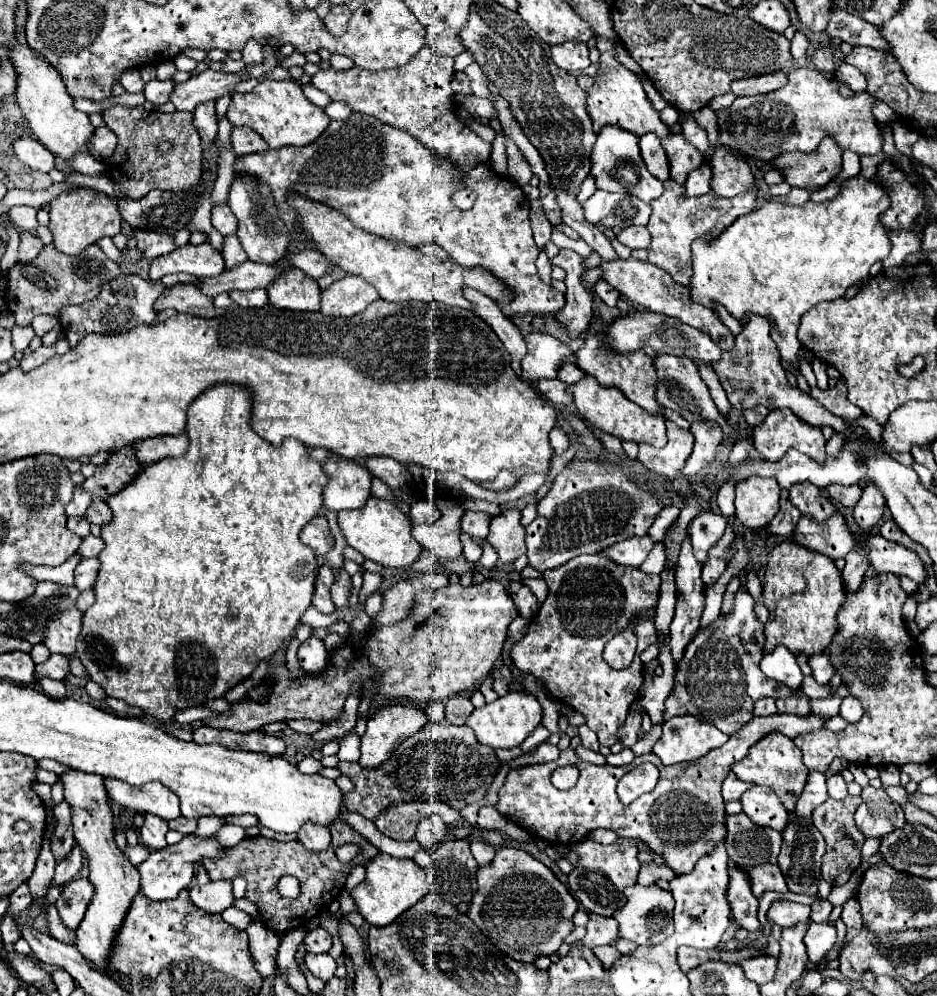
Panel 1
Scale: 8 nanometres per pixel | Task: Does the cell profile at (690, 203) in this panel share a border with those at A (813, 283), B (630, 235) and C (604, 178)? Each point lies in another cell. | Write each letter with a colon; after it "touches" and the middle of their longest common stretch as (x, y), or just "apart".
A: touches (712, 237)
B: touches (650, 236)
C: touches (660, 195)

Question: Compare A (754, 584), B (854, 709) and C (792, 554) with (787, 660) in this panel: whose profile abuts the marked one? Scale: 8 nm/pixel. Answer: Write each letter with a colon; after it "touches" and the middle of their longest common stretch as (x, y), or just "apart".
A: apart
B: apart
C: touches (782, 646)

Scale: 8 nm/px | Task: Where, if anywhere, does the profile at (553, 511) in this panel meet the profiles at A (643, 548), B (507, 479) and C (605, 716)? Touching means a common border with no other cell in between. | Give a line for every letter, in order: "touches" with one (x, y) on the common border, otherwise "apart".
A: touches (624, 540)
B: apart
C: touches (570, 559)

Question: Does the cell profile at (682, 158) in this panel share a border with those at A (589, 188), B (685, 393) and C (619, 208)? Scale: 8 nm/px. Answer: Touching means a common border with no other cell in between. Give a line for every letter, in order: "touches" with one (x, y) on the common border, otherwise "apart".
A: apart
B: apart
C: apart

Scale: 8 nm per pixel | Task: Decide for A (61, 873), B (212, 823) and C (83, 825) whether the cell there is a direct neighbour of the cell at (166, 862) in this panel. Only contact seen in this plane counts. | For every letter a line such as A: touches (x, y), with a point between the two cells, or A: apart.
A: apart
B: touches (201, 836)
C: touches (139, 878)

